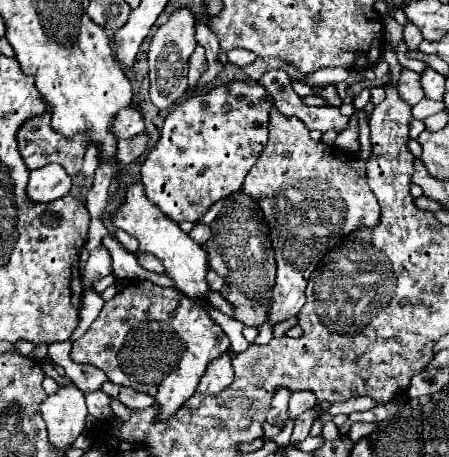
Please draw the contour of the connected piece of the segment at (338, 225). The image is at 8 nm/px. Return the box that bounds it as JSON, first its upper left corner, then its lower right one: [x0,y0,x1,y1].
[243,111,379,325]

